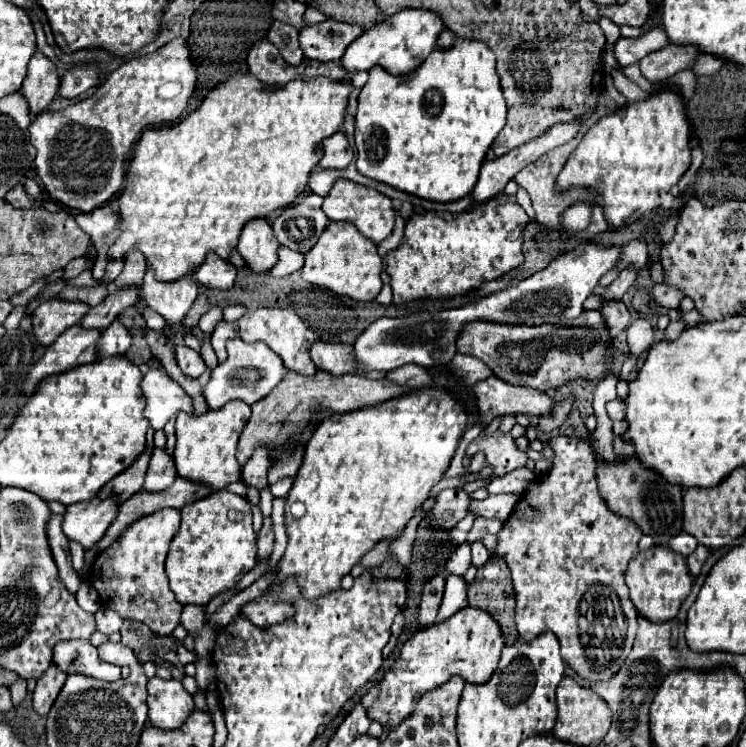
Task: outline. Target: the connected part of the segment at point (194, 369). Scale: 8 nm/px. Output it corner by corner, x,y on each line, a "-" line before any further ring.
176,345
176,363
190,377
200,377
206,371
206,363
200,353
186,345

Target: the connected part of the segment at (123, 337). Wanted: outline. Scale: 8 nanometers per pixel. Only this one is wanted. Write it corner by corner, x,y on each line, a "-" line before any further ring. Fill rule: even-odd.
116,319
108,329
102,331
100,345
98,345
98,357
114,357
128,351
132,343
130,331

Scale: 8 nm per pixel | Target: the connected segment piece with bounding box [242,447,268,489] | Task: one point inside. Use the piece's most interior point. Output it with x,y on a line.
253,473

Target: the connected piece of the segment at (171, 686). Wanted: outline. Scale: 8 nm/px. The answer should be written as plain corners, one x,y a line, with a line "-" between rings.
152,677
148,681
148,719
154,727
160,727
160,729
178,729
186,717
190,715
194,707
194,701
192,701
192,695
184,691
182,683
176,681
176,679
158,679
158,677

